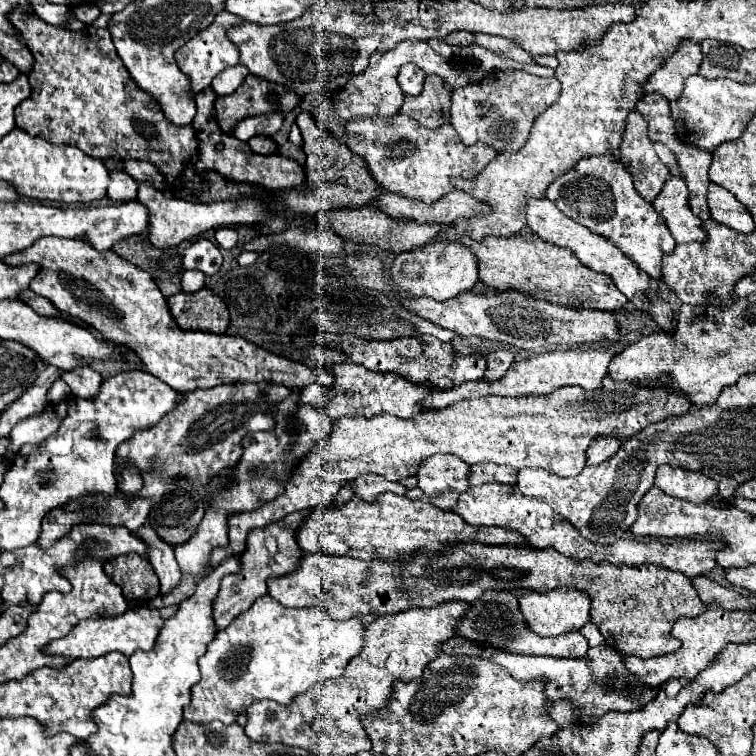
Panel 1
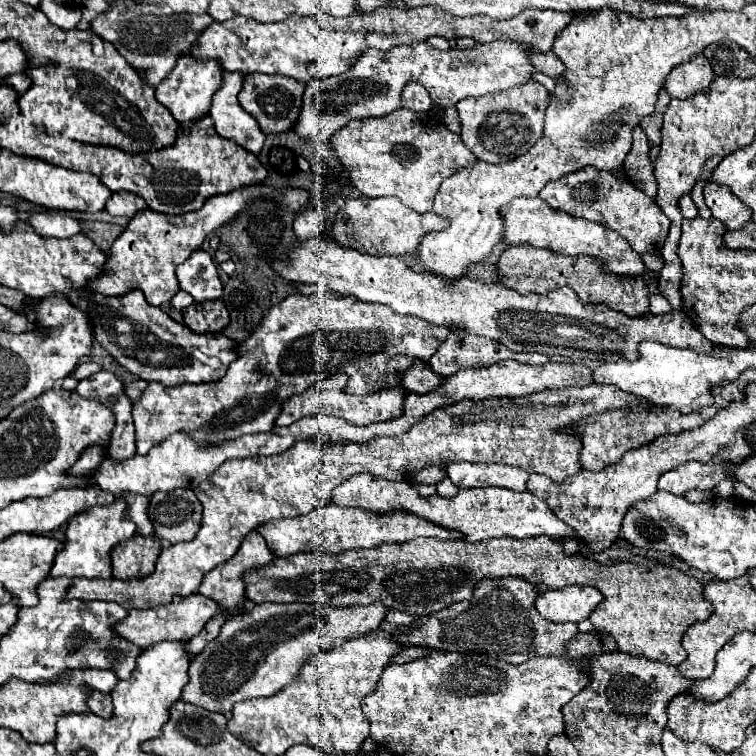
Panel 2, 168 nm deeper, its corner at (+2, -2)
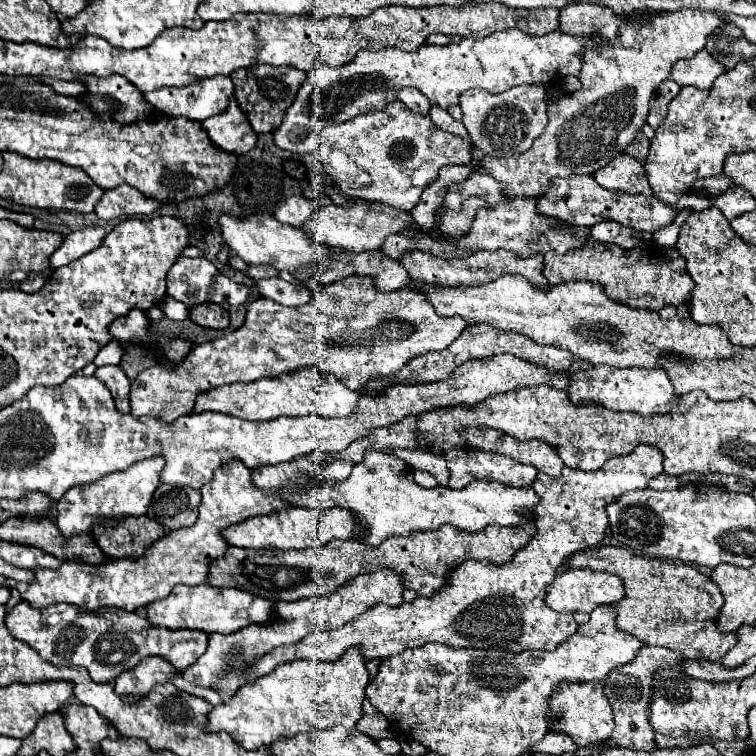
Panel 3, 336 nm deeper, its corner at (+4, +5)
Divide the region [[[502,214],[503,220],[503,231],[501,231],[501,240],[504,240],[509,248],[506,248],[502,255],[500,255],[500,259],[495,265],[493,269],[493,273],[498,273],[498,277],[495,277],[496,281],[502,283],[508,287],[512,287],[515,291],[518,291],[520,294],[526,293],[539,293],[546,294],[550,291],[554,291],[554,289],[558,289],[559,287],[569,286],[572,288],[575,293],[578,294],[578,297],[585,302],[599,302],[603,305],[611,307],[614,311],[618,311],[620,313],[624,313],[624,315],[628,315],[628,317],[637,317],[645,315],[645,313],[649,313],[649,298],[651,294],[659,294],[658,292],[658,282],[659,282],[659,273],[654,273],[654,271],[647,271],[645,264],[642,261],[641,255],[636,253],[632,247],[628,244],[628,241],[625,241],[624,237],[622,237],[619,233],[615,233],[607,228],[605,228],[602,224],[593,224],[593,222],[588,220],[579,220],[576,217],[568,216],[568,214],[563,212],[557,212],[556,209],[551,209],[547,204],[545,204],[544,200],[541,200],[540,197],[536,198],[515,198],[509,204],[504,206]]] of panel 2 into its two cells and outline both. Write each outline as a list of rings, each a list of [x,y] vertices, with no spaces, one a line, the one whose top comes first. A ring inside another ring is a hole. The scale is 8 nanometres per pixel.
[[[540,197],[515,198],[504,206],[502,214],[503,231],[501,240],[508,246],[530,244],[532,248],[544,248],[566,257],[595,257],[604,264],[604,270],[623,276],[638,276],[647,272],[641,255],[636,253],[619,233],[615,233],[602,224],[593,224],[588,220],[579,220],[563,212],[551,209]]]
[[[521,244],[506,248],[493,269],[498,273],[496,281],[512,287],[520,294],[546,294],[559,287],[569,286],[585,302],[599,302],[611,307],[614,311],[628,317],[637,317],[649,313],[651,294],[659,294],[659,273],[647,271],[638,276],[623,276],[604,270],[603,262],[595,257],[566,257],[544,248],[532,248],[530,244]]]

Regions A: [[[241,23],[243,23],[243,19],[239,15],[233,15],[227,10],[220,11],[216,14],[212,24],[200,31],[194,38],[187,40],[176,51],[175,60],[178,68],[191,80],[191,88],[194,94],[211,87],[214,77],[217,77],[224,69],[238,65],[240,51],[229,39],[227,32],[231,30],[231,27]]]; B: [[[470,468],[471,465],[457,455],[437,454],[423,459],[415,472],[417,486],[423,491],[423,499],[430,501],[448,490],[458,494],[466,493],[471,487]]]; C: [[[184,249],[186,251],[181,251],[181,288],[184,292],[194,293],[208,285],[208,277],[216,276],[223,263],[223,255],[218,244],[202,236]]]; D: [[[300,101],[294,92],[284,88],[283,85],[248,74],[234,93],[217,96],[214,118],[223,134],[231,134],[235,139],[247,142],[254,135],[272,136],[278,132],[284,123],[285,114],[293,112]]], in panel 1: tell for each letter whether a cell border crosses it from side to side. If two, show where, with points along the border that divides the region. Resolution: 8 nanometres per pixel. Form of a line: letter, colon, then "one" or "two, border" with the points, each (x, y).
A: one
B: one
C: two, border (183, 269), (197, 268), (207, 277)
D: two, border (285, 113), (281, 110), (272, 110), (262, 114), (247, 116), (232, 129), (231, 134)

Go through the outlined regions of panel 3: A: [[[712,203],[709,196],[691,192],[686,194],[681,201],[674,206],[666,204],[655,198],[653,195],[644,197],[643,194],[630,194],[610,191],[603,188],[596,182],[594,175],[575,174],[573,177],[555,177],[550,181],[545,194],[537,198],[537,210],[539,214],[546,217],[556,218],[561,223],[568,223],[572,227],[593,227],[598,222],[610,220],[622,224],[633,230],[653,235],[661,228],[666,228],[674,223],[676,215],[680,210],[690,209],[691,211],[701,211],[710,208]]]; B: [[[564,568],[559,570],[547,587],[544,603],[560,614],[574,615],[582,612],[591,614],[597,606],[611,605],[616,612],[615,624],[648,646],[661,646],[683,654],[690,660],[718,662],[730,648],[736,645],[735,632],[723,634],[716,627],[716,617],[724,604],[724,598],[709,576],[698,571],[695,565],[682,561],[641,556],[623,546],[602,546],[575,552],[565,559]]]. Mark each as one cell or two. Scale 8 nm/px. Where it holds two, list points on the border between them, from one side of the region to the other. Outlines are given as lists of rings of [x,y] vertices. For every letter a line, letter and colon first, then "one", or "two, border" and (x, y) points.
A: one
B: two, border (565, 567), (590, 568), (617, 575), (622, 583), (623, 595), (610, 604)

